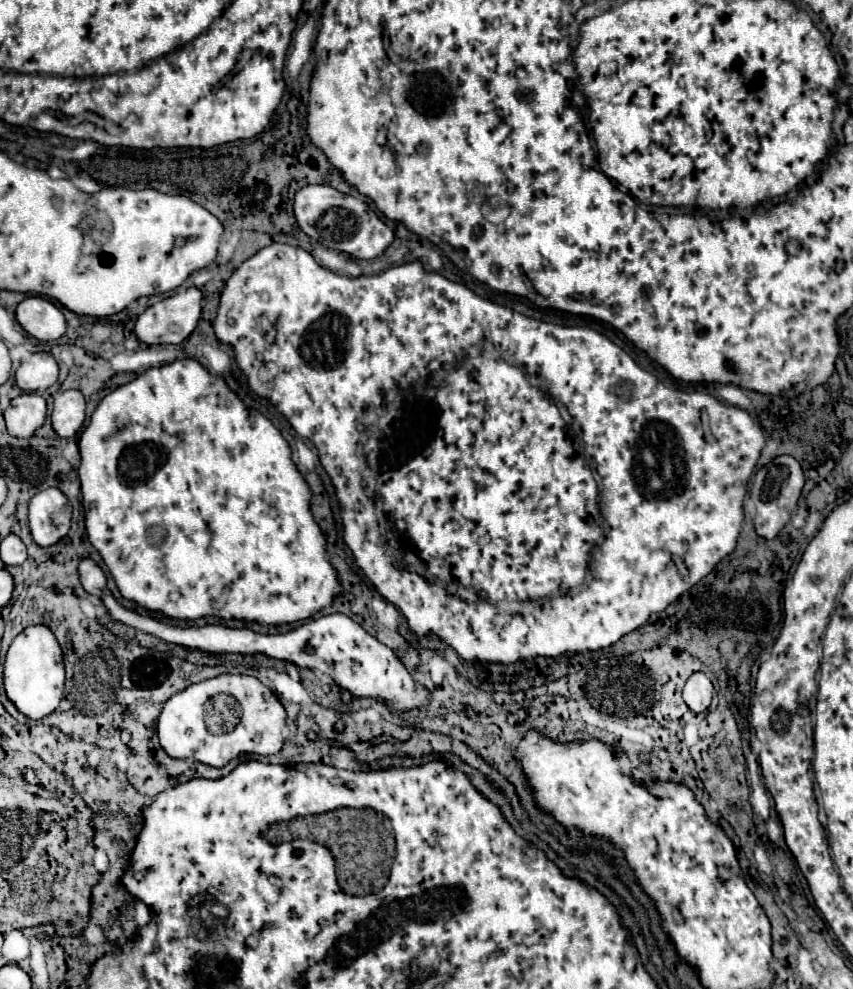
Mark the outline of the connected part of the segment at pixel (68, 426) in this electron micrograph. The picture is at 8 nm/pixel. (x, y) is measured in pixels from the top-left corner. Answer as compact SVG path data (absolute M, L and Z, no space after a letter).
M66 390L56 396L52 410L52 426L60 438L76 436L76 432L84 424L84 408L84 396L78 390Z

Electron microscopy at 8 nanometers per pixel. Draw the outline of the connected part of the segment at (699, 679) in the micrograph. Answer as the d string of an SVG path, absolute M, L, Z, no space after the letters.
M694 672L684 686L684 702L694 712L706 712L712 702L714 686L704 672Z

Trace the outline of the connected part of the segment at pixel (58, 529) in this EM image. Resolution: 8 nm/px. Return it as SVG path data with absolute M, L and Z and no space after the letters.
M58 488L38 492L30 502L30 532L38 546L52 546L70 530L72 506Z

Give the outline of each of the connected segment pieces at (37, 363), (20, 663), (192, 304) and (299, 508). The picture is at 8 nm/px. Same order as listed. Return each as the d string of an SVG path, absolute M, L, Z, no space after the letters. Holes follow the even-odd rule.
M36 352L16 370L16 384L22 392L44 392L58 378L58 364L48 352Z
M42 624L30 626L14 638L4 662L4 690L8 700L32 720L40 720L58 708L64 692L64 662L50 628Z
M188 288L184 292L176 292L170 298L164 298L156 304L152 304L148 310L144 310L138 316L136 322L136 336L144 344L178 344L184 338L190 336L190 332L196 328L202 314L202 292L198 288Z
M186 358L184 360L176 360L172 364L164 364L164 366L158 366L158 368L150 368L146 370L144 374L140 374L138 378L134 378L132 382L124 384L124 386L118 386L116 390L112 390L108 396L102 398L102 402L98 404L98 408L94 410L92 418L90 418L90 424L86 426L86 430L80 434L80 440L78 440L78 446L80 446L80 466L78 466L78 478L82 482L82 506L84 506L84 512L86 512L86 536L90 540L90 544L100 552L102 560L106 562L110 574L114 576L116 580L116 586L120 590L120 594L126 598L126 600L132 600L136 602L138 606L142 606L144 610L148 612L162 612L164 616L168 618L174 618L174 620L196 620L196 618L204 618L204 616L216 616L216 618L222 618L222 620L244 620L244 622L258 622L258 624L266 624L266 626L286 626L286 624L292 624L292 622L300 622L304 618L310 618L314 612L322 610L324 606L330 606L338 596L344 594L344 588L340 584L340 578L338 578L338 572L336 568L328 562L326 558L326 534L322 532L322 528L316 524L314 520L314 514L310 510L310 502L312 502L312 490L308 486L308 482L304 480L304 476L298 472L298 468L294 466L292 462L292 450L288 446L288 442L282 438L280 430L268 420L265 416L254 409L246 408L244 402L240 400L240 396L236 396L228 384L224 382L222 376L212 376L202 364L186 364ZM156 532L162 532L160 538L152 538L152 534Z

